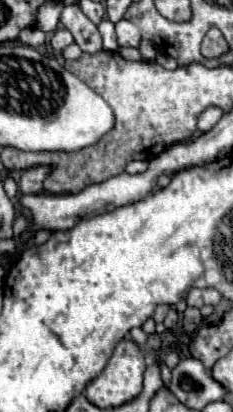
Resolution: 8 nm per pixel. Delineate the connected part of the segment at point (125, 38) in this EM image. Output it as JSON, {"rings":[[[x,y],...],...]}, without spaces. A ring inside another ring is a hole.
{"rings":[[[129,20],[117,22],[115,32],[117,32],[119,46],[139,46],[139,42],[141,42],[141,30],[135,24],[131,24]]]}

